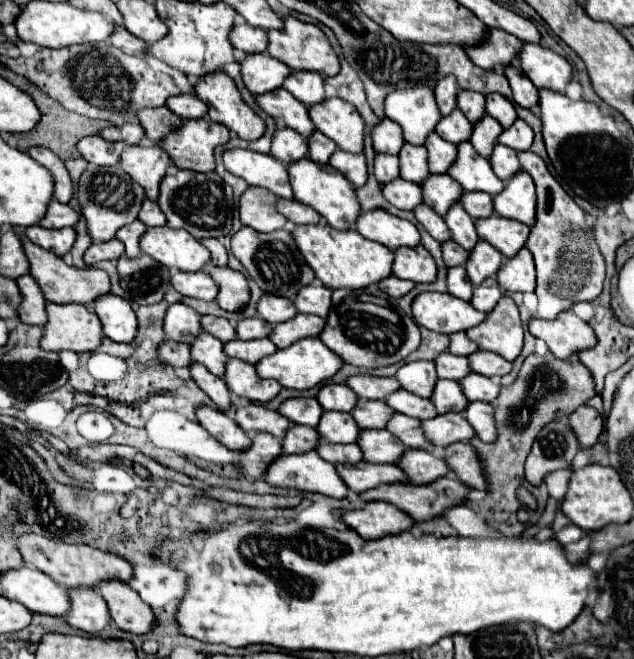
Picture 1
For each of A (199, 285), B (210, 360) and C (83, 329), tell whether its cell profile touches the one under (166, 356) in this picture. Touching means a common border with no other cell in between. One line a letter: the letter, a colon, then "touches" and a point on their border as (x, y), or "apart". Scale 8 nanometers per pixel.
A: apart
B: touches (190, 354)
C: apart

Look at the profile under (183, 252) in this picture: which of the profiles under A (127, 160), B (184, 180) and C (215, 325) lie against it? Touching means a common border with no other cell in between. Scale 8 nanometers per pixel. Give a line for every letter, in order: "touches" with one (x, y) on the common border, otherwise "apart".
A: apart
B: touches (185, 230)
C: apart

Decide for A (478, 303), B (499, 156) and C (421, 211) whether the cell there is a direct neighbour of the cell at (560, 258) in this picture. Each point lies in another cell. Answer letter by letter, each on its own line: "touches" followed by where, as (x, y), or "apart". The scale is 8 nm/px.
A: apart
B: touches (518, 160)
C: apart

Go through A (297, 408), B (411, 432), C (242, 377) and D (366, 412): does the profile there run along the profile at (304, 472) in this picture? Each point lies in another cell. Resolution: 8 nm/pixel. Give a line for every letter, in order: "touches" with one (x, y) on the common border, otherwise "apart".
A: apart
B: apart
C: apart
D: apart

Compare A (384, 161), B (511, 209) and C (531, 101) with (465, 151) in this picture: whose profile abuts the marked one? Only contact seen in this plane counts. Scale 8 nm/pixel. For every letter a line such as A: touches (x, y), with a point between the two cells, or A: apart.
A: apart
B: touches (500, 190)
C: apart

